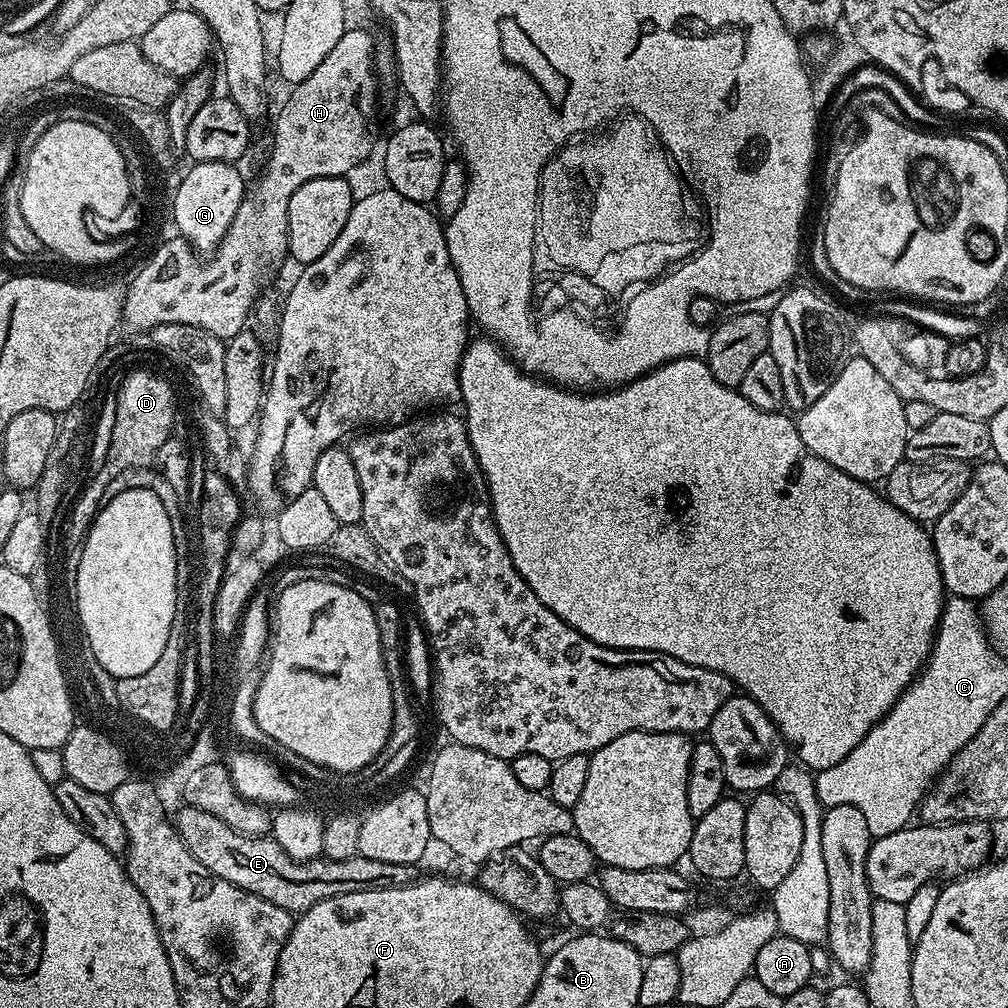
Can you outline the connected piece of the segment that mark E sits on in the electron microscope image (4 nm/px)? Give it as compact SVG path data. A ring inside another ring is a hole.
M180 806L174 815L177 834L186 850L218 878L238 886L242 890L261 896L274 906L282 906L287 912L299 914L310 906L338 894L350 894L358 890L386 890L415 884L417 865L402 862L378 862L374 858L354 855L345 860L295 860L271 838L244 836L238 830L230 830L226 822L191 806Z

